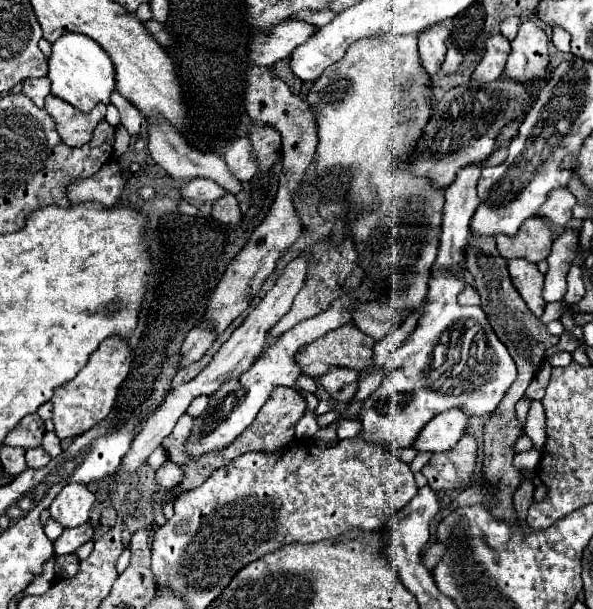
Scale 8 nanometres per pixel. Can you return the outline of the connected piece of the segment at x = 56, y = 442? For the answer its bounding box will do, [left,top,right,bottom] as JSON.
[42,433,62,457]

